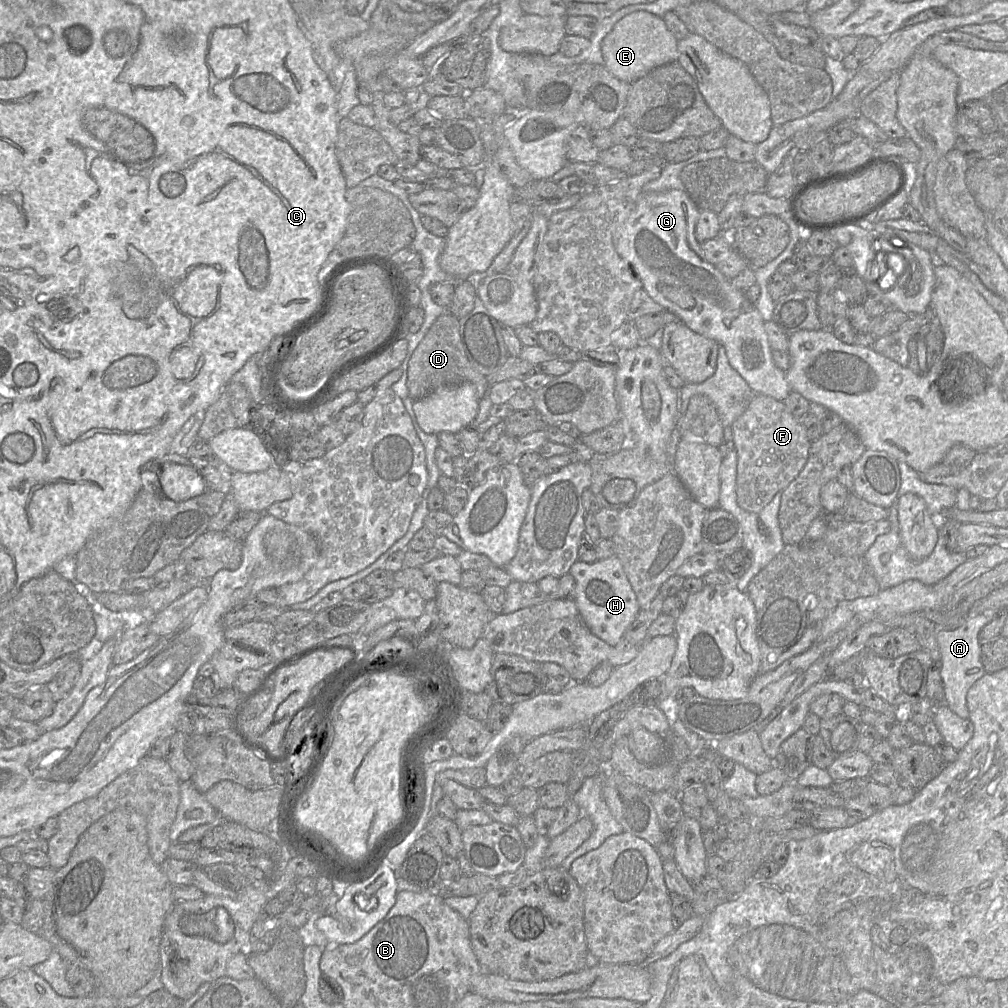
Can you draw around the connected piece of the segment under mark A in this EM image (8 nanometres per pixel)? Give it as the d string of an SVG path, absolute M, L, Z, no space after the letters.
M972 613L958 628L939 627L937 631L938 653L942 662L941 677L944 685L944 703L959 717L969 718L967 694L971 686L986 674L981 661L980 632L992 618L991 613Z

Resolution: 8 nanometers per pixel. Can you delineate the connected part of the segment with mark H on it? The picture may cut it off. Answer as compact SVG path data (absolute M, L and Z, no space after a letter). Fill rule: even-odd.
M614 555L594 563L578 560L569 573L576 582L575 603L582 620L594 635L614 647L641 610L620 559Z

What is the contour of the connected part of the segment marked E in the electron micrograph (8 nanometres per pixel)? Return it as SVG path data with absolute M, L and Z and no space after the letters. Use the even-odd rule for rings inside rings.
M635 11L619 20L602 40L604 66L619 80L632 83L659 66L677 61L677 43L661 17L647 11Z

